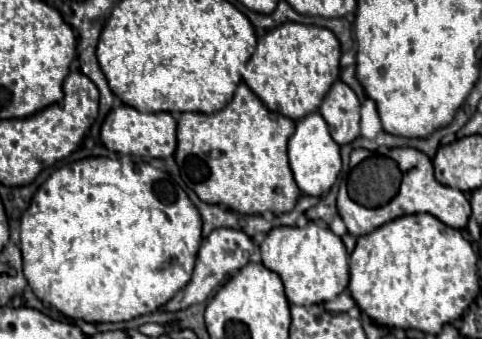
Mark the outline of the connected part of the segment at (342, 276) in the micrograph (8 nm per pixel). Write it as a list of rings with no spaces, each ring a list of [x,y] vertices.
[[[309,222],[305,228],[299,226],[277,226],[273,228],[265,240],[261,242],[261,258],[263,264],[277,272],[285,284],[285,294],[287,300],[291,304],[301,304],[301,306],[309,306],[309,304],[321,304],[327,300],[333,300],[335,296],[339,296],[347,286],[349,286],[349,262],[347,262],[347,250],[343,240],[331,232],[329,226],[317,224],[317,222]]]

